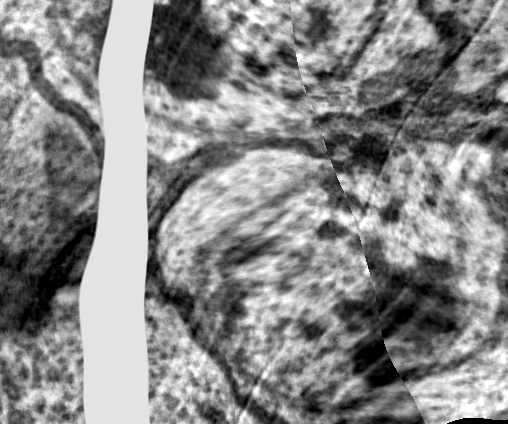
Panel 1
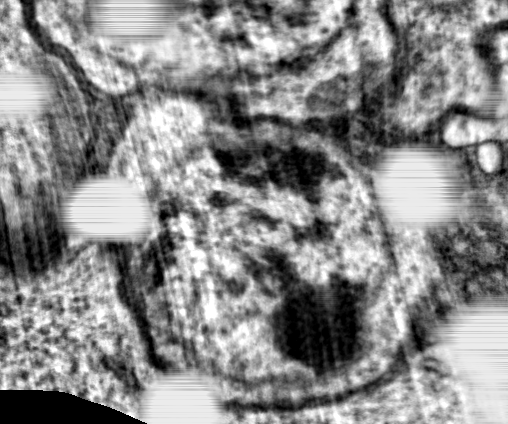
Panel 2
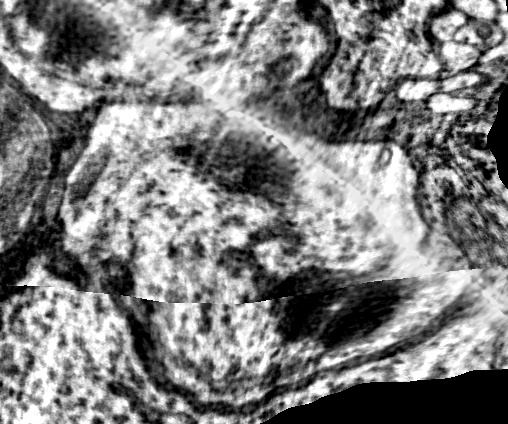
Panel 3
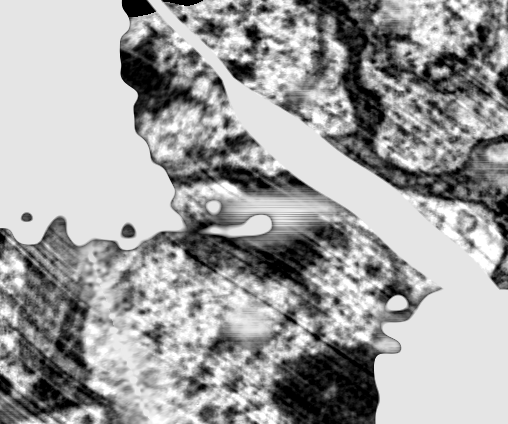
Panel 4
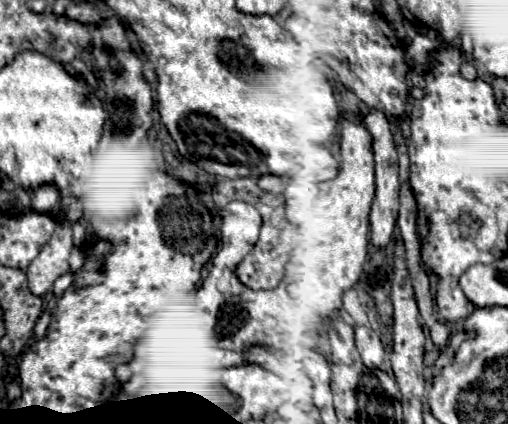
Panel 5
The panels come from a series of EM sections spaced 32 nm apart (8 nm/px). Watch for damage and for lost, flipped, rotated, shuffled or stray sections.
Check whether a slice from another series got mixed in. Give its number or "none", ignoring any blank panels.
5

